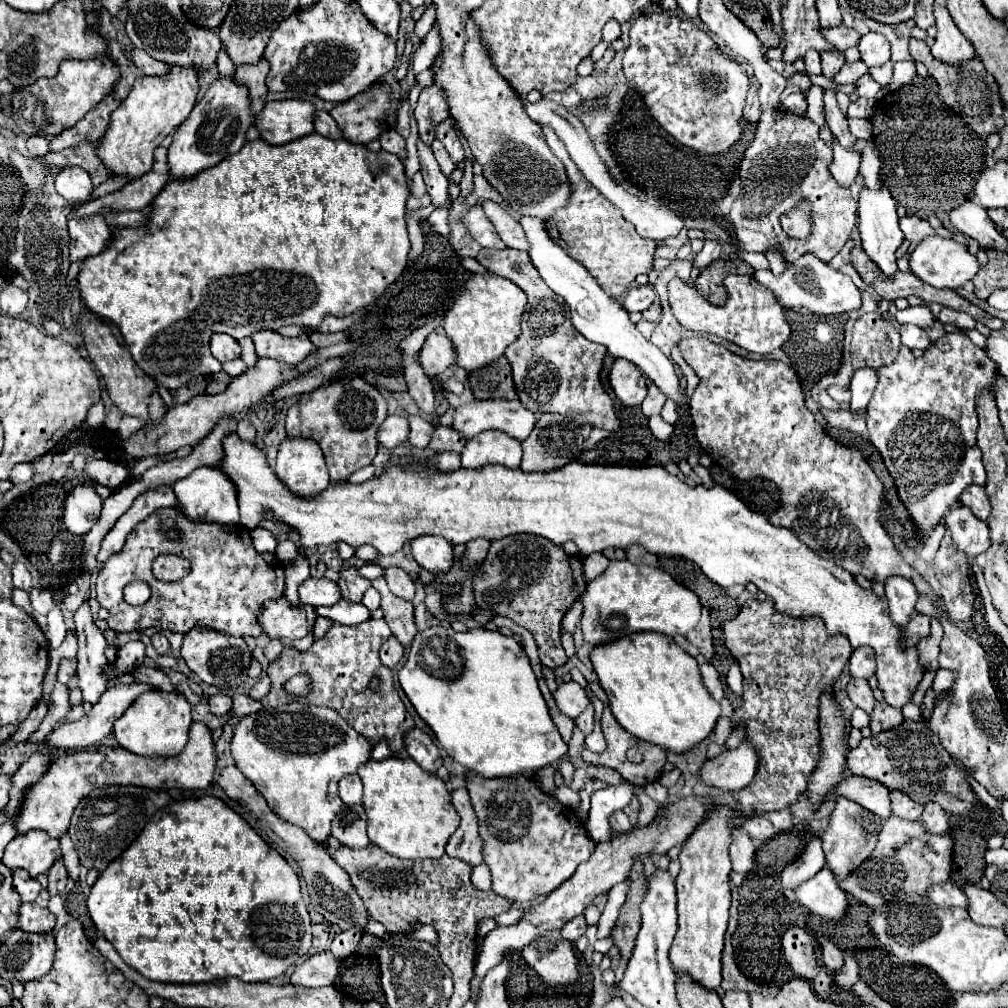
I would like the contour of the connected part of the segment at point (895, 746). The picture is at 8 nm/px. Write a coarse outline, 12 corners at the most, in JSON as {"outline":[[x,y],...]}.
{"outline":[[923,720],[863,738],[853,775],[979,820],[977,800]]}

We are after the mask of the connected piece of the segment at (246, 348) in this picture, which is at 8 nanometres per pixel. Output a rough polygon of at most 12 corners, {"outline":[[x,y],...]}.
{"outline":[[249,336],[238,342],[242,361],[248,367],[255,366],[258,357]]}

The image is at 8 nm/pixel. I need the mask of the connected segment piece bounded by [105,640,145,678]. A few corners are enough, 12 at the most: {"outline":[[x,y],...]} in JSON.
{"outline":[[127,642],[115,664],[105,668],[107,678],[143,664],[145,644]]}

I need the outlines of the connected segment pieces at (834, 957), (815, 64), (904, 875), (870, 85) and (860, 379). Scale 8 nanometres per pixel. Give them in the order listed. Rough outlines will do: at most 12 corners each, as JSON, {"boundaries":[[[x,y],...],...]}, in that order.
{"boundaries":[[[821,938],[823,964],[837,972],[843,964],[841,950],[831,938]],[[809,50],[805,56],[807,74],[821,74],[819,52]],[[889,818],[839,886],[871,908],[951,880],[953,838]],[[869,74],[859,78],[859,96],[875,98],[881,86]],[[855,370],[851,380],[851,412],[867,408],[877,374]]]}

